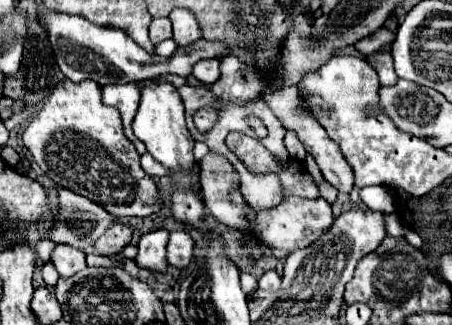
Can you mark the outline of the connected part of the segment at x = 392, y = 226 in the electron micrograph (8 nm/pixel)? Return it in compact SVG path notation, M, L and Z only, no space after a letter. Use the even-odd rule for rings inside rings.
M394 214L386 216L386 232L388 236L404 236L404 226L398 218L394 218Z

